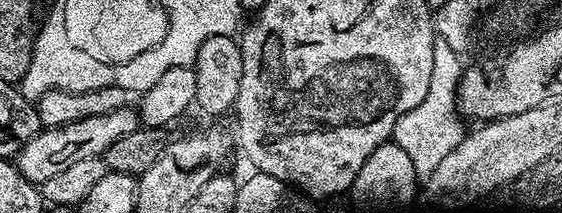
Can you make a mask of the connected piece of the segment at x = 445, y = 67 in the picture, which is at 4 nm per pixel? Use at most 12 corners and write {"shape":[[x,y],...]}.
{"shape":[[437,37],[428,93],[391,136],[429,178],[467,134],[465,68]]}

